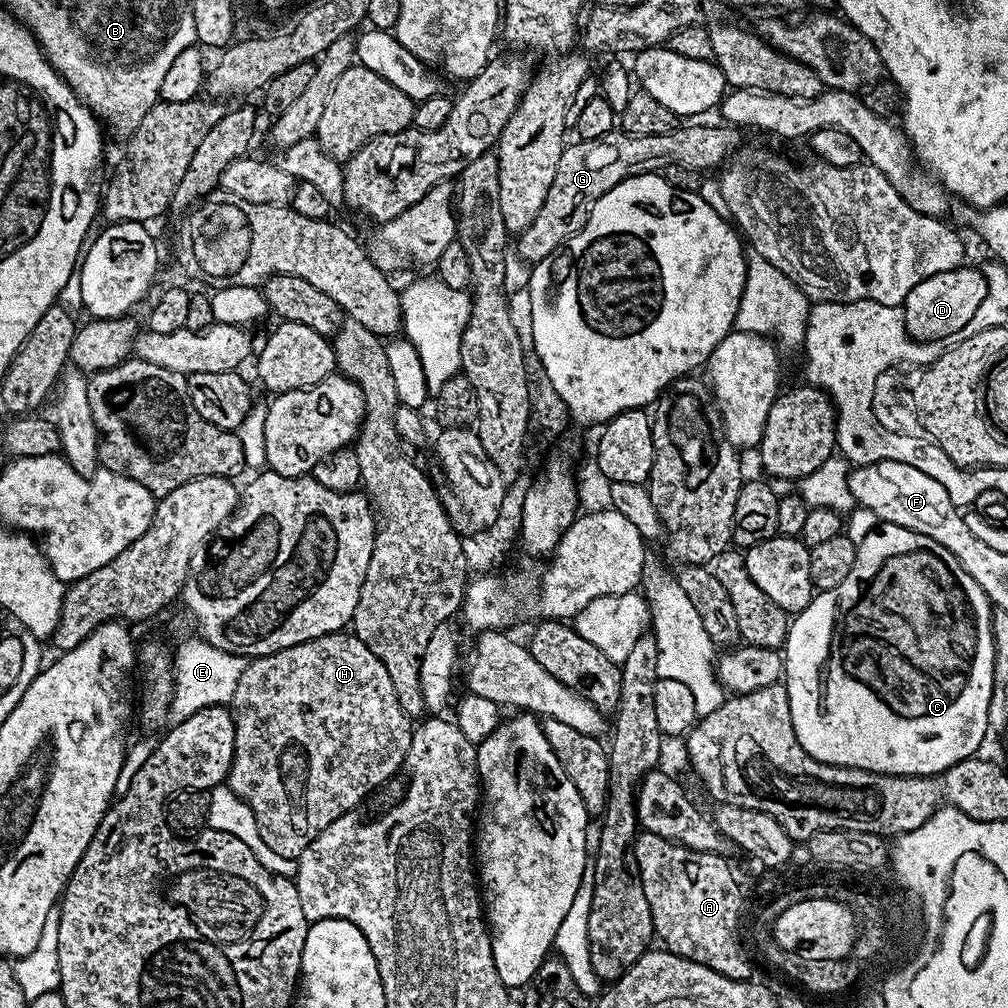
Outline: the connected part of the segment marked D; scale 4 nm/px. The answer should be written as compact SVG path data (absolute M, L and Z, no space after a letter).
M961 266L954 270L934 274L922 282L918 282L918 286L914 286L914 290L910 290L910 294L906 294L902 311L904 325L912 339L921 342L930 340L948 342L959 337L965 331L963 328L975 321L978 306L982 306L982 298L986 298L988 293L989 277L983 276L976 268L968 267Z

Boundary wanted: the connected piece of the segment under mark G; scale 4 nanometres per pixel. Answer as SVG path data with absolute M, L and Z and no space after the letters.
M688 122L685 123L688 124L685 128L683 125L677 127L675 132L657 136L630 136L623 130L616 130L610 138L577 139L576 144L569 143L558 162L558 170L554 174L554 182L546 194L542 210L538 210L534 222L530 222L530 226L519 233L517 240L520 241L516 244L516 252L525 260L525 265L537 264L539 260L545 260L547 256L565 247L575 232L583 230L598 198L614 190L614 186L626 178L656 174L672 164L680 164L704 174L707 173L707 168L719 169L741 151L741 129L735 126L711 128L708 124L700 123L704 122Z

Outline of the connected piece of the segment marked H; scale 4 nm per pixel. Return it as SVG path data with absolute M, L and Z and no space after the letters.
M351 631L331 632L322 638L314 638L310 642L302 642L298 646L290 646L286 650L278 650L269 656L255 657L245 666L245 672L238 680L237 688L244 688L244 712L252 712L252 708L256 708L256 704L260 704L260 712L268 712L268 716L260 716L260 728L268 728L268 732L276 732L276 728L280 728L280 736L284 736L284 732L292 732L292 740L296 740L296 744L300 744L300 748L304 750L304 776L308 776L308 804L304 804L304 820L302 829L305 833L315 834L326 830L326 826L330 826L340 816L347 816L353 811L352 807L363 798L367 792L372 792L375 788L380 788L399 768L405 767L408 752L412 749L412 733L414 731L413 721L402 705L398 702L398 696L394 692L394 685L387 674L386 666L382 664L366 648L366 643L353 635Z

